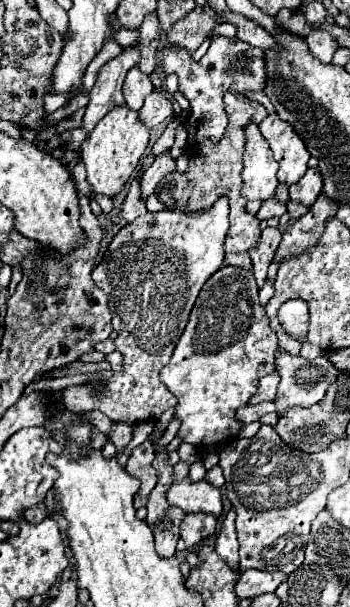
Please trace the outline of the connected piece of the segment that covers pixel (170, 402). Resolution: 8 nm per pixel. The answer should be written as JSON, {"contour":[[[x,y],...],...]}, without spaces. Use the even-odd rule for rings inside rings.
{"contour":[[[219,198],[219,202],[213,204],[209,210],[195,214],[185,214],[177,210],[163,210],[155,214],[147,212],[117,232],[103,260],[95,266],[93,280],[109,298],[109,308],[113,314],[113,330],[119,334],[115,338],[115,346],[125,358],[123,370],[107,380],[103,396],[93,396],[93,392],[87,386],[65,388],[63,402],[69,410],[73,412],[101,410],[115,422],[125,422],[133,426],[137,422],[149,422],[177,404],[177,398],[159,380],[159,370],[169,362],[173,348],[185,330],[189,312],[195,304],[201,286],[223,264],[225,258],[223,242],[227,228],[229,228],[229,198]]]}

